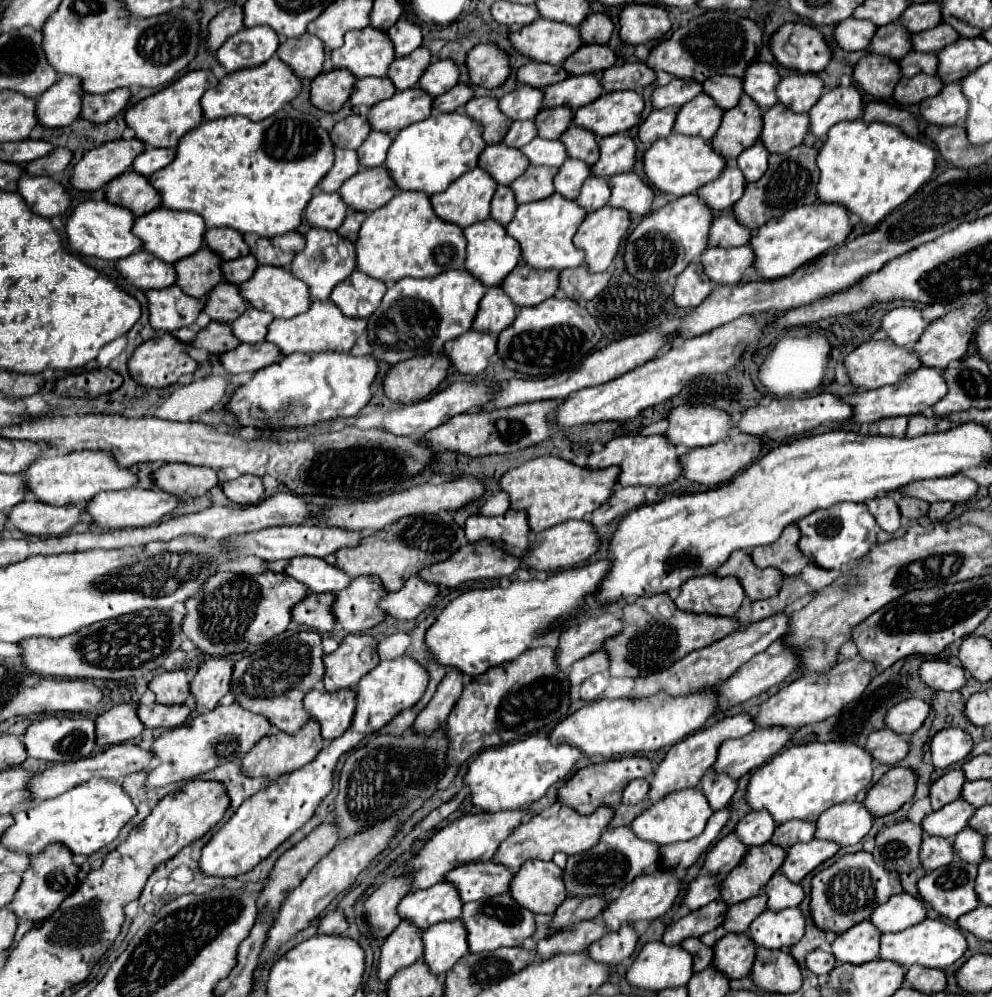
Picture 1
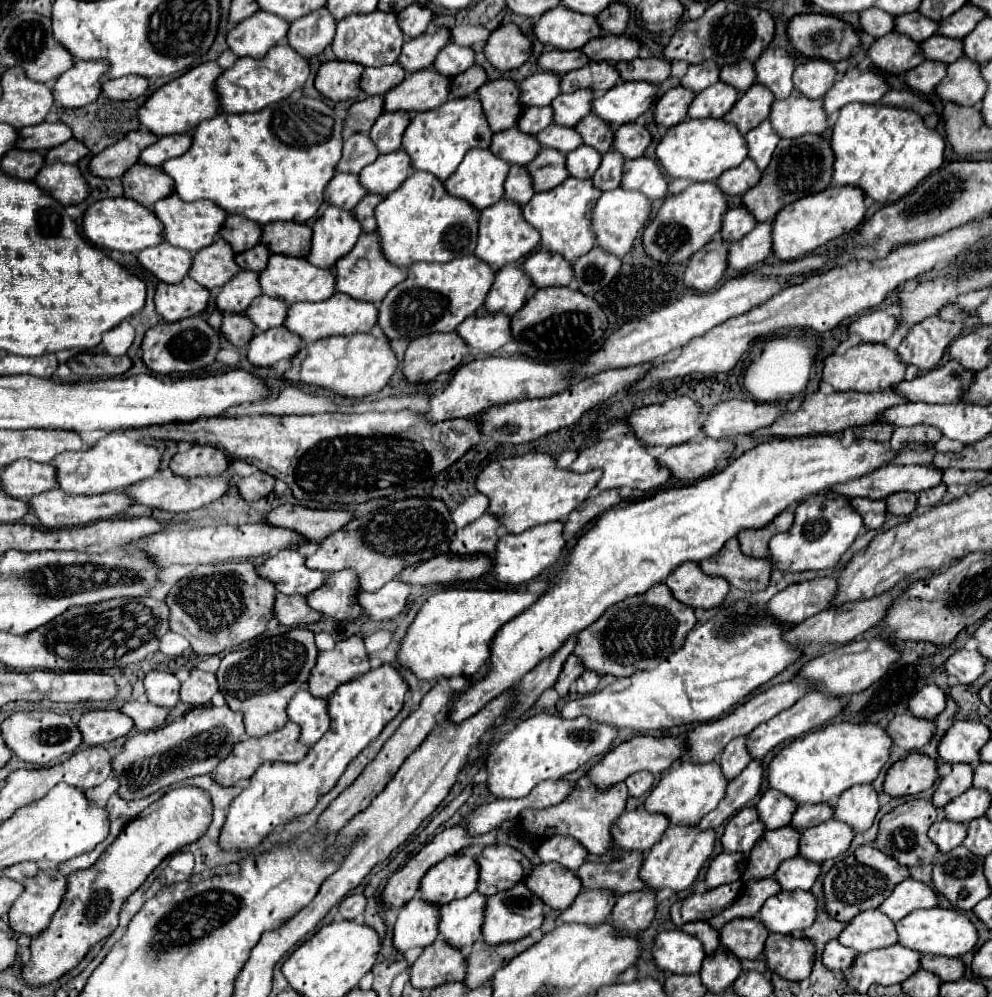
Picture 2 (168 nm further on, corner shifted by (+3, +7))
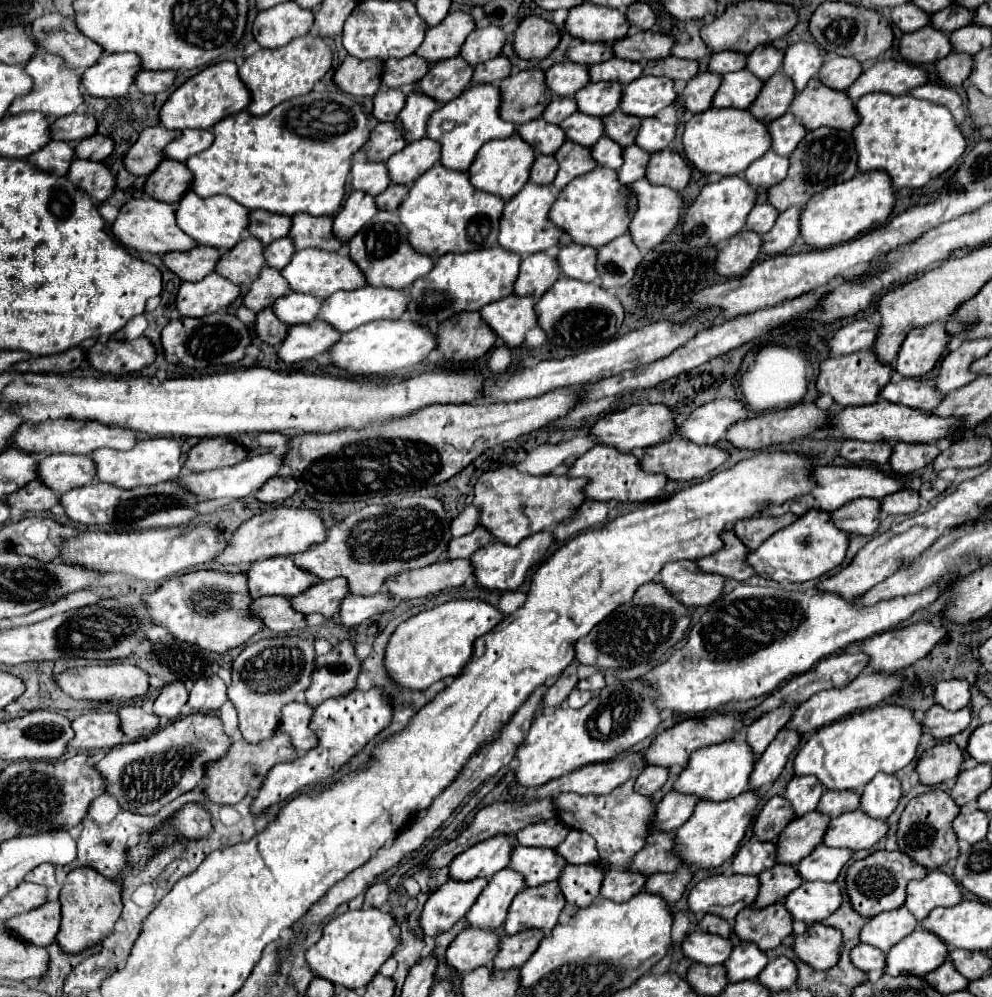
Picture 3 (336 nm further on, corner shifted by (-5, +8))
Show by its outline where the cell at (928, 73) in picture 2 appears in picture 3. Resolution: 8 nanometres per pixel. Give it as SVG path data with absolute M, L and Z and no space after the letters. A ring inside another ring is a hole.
M951 52L949 56L945 56L943 60L939 60L935 64L935 70L937 70L937 76L941 78L941 82L945 86L961 86L969 74L971 74L971 66L973 66L973 60L969 54L957 54L957 52Z

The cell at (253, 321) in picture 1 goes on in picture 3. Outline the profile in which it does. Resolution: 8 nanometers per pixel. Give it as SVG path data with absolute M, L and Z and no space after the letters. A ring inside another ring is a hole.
M289 292L273 302L275 316L285 324L301 324L311 322L317 316L317 310L321 306L321 300L309 296L309 294L295 294Z

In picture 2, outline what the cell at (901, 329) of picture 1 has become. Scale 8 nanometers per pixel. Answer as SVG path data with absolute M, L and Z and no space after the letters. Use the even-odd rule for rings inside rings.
M883 309L869 311L849 325L849 335L857 335L861 343L885 343L899 329L899 321Z

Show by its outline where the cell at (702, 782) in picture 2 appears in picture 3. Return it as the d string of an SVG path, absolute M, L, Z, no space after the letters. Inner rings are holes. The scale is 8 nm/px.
M725 740L721 744L695 750L691 754L687 768L675 780L673 790L679 794L693 794L699 800L723 802L723 800L735 798L747 790L747 780L749 780L749 774L753 770L753 764L755 764L755 754L749 750L747 742Z

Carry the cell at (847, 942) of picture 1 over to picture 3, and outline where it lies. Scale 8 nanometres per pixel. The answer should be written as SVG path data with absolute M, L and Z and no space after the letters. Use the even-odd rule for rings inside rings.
M905 906L881 912L873 916L859 934L859 940L863 944L869 944L879 948L879 950L889 950L893 944L909 936L917 928L917 920L905 910Z

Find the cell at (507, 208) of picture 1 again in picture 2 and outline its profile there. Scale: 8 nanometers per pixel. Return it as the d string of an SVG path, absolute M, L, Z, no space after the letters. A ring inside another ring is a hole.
M513 165L505 183L505 197L525 205L533 195L535 191L533 191L533 181L529 181L527 165Z

